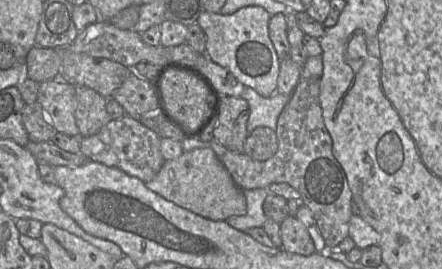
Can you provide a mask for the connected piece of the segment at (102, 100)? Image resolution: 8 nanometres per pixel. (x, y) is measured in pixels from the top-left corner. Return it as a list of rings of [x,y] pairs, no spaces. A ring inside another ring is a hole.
[[[75,86],[76,124],[80,137],[89,137],[99,132],[110,120],[107,98],[84,86]]]

